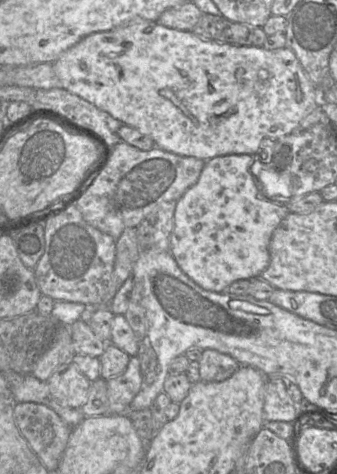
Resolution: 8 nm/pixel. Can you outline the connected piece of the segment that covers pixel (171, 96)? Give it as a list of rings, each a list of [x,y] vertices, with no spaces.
[[[140,17],[112,30],[84,37],[63,52],[53,62],[53,68],[61,88],[149,136],[155,147],[204,161],[225,155],[254,155],[265,139],[290,134],[320,104],[317,88],[288,47],[266,50],[219,43]]]

